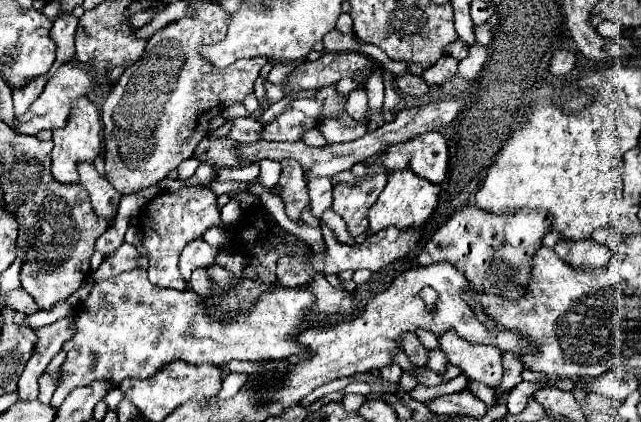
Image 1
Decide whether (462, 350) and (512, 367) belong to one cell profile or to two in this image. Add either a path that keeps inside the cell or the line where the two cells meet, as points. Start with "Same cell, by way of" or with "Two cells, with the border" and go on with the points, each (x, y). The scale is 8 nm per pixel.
Two cells, with the border (494, 389), (501, 382), (503, 376), (502, 354)

